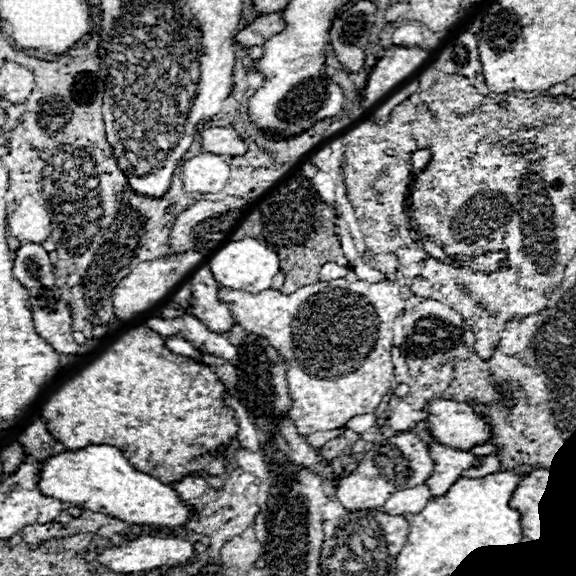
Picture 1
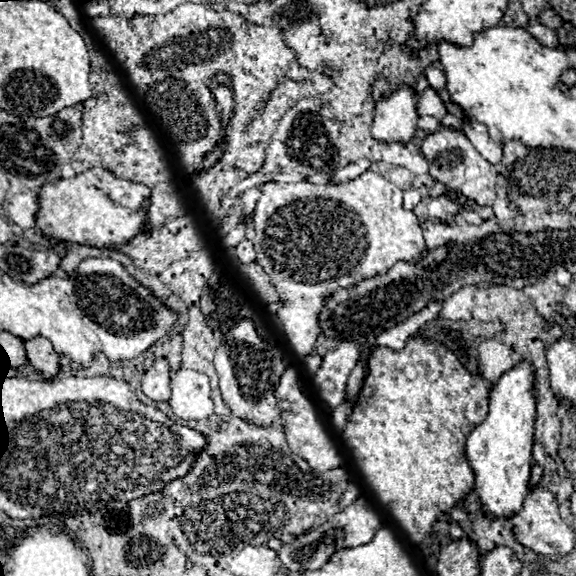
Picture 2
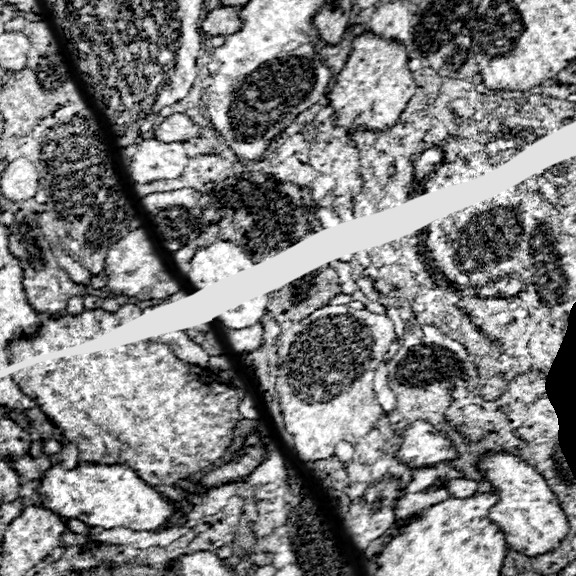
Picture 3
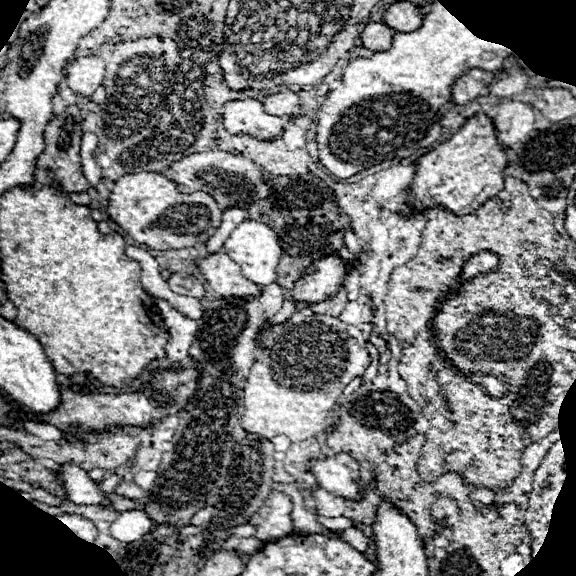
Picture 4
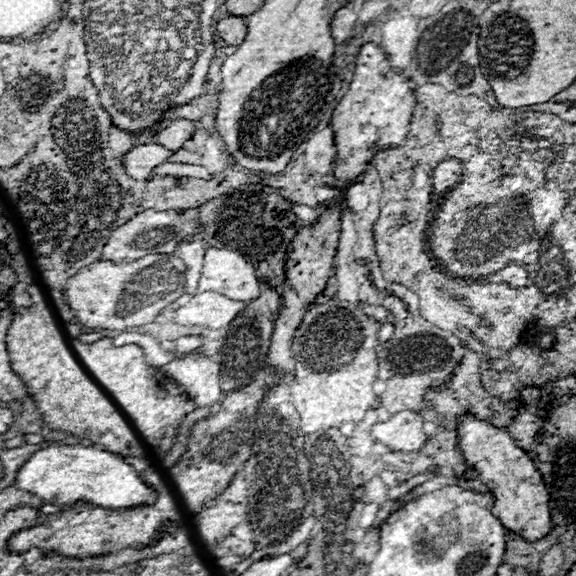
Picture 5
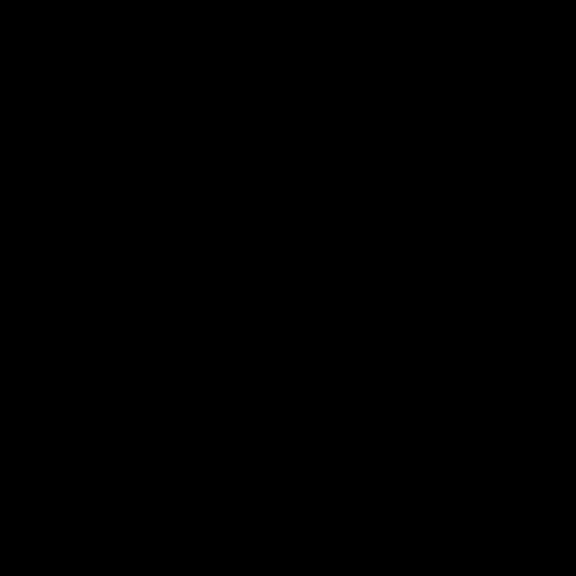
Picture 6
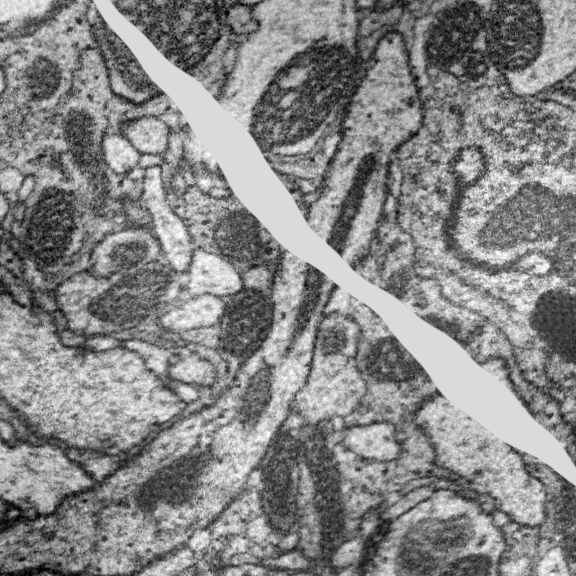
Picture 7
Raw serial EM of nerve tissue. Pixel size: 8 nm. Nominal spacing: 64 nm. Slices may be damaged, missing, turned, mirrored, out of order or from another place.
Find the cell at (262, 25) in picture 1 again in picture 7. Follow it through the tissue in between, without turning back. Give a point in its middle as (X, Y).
(239, 19)

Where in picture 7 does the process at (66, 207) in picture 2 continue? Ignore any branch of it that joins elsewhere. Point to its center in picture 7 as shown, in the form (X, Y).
(184, 480)

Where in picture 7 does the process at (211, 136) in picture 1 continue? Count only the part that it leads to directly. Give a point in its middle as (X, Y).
(147, 135)

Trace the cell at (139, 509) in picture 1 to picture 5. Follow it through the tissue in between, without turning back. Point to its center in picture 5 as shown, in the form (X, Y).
(63, 474)

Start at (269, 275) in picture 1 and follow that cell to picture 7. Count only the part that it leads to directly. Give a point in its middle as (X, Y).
(212, 275)

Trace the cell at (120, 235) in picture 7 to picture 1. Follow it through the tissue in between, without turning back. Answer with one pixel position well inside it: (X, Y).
(219, 229)

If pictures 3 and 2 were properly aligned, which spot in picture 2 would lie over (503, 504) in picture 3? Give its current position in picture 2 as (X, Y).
(453, 39)

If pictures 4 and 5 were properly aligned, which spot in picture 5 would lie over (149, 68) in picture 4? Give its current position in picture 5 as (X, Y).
(43, 173)

